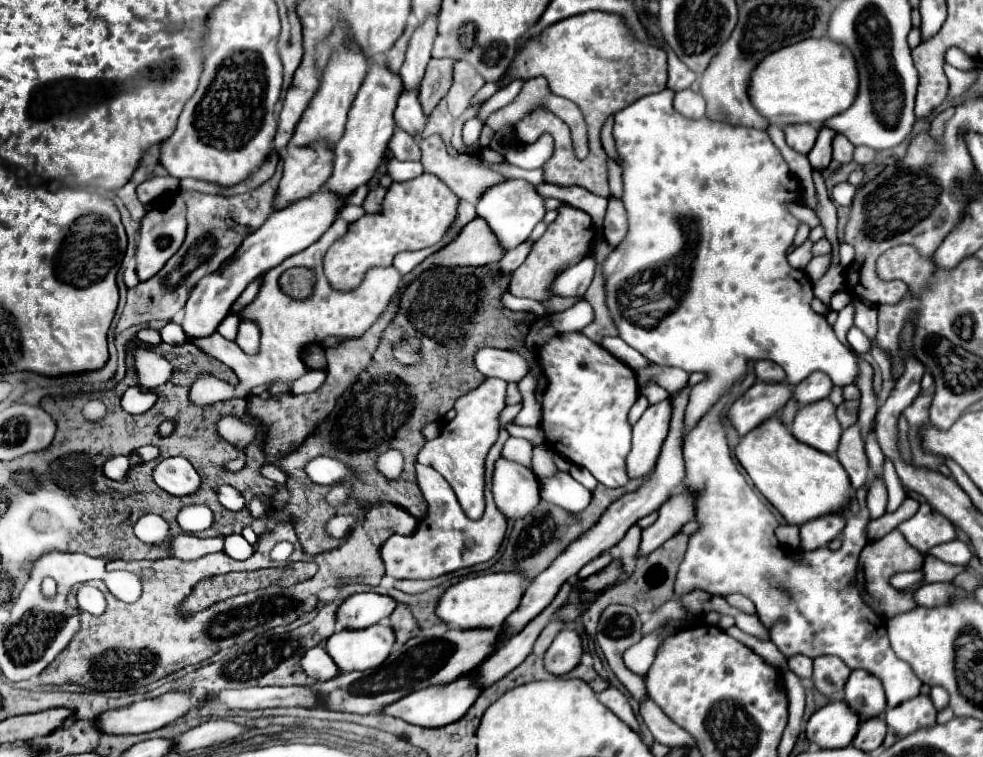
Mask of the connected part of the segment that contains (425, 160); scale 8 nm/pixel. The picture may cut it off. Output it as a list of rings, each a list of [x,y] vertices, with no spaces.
[[[429,136],[429,138],[423,138],[419,140],[419,148],[423,152],[423,158],[421,158],[421,164],[425,168],[427,174],[437,174],[437,178],[441,178],[455,194],[473,205],[477,204],[477,200],[481,197],[481,194],[491,188],[493,184],[499,184],[503,182],[505,178],[497,172],[491,172],[479,164],[471,164],[471,158],[469,156],[449,156],[447,150],[445,150],[445,144],[439,136]]]

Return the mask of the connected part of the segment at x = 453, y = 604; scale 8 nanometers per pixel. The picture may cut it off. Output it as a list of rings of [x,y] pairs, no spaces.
[[[499,572],[499,574],[465,578],[443,592],[443,596],[437,602],[435,614],[449,628],[461,628],[461,630],[501,628],[503,620],[519,606],[519,600],[523,596],[521,580],[523,576],[515,572]]]

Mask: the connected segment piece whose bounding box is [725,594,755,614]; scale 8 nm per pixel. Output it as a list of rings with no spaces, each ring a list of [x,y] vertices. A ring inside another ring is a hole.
[[[733,594],[733,596],[725,596],[725,600],[727,600],[727,604],[731,604],[731,606],[735,606],[735,608],[739,608],[739,610],[743,610],[743,612],[749,612],[749,614],[755,614],[755,606],[749,602],[749,598],[745,598],[745,596],[741,596],[741,594]]]

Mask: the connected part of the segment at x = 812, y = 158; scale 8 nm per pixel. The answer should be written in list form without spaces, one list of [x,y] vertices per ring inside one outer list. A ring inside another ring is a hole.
[[[825,126],[819,130],[817,142],[815,142],[813,150],[807,154],[807,158],[809,158],[809,162],[811,162],[813,168],[823,170],[823,168],[829,166],[829,162],[831,162],[831,142],[833,142],[835,134],[837,134],[835,130],[825,128]]]

